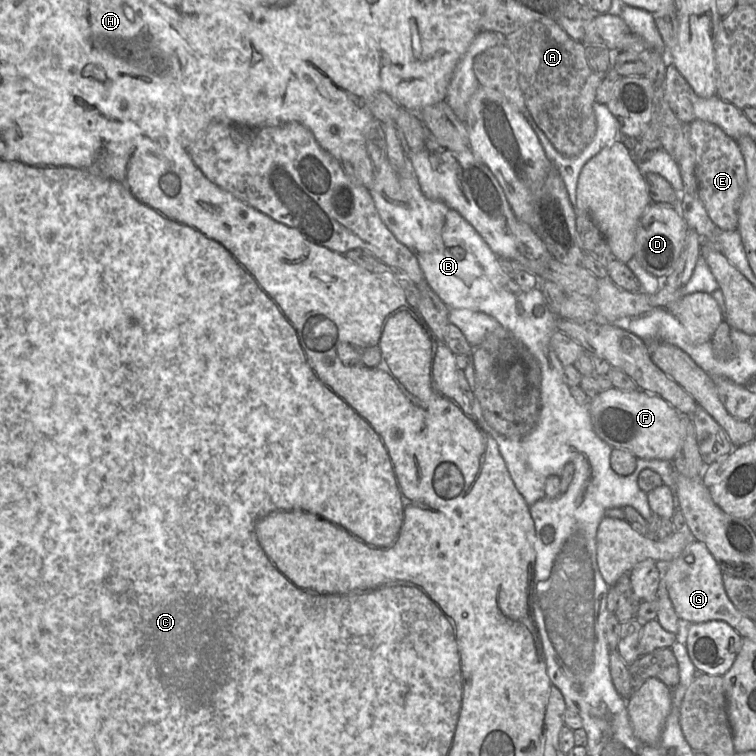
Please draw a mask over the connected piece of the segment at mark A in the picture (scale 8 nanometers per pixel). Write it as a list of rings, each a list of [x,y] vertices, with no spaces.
[[[556,20],[528,23],[504,38],[514,53],[518,83],[536,125],[565,157],[580,154],[593,139],[596,117],[593,104],[605,73],[594,71],[586,58],[586,45],[570,37]]]

